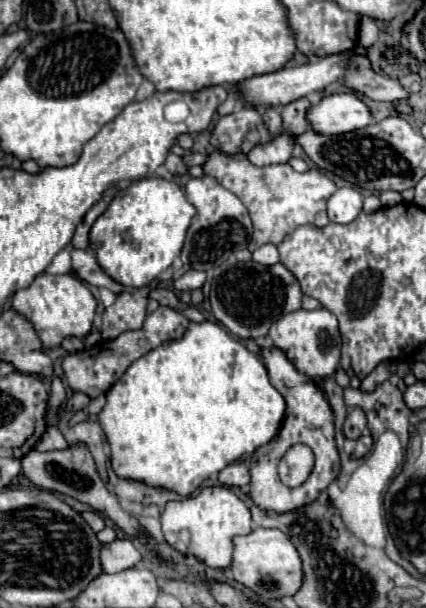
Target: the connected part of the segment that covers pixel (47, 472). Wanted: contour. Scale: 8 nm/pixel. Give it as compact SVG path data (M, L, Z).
M74 444L70 446L68 450L52 450L52 452L38 452L38 450L32 450L28 452L26 456L20 458L22 462L22 474L38 488L42 490L52 490L52 492L60 492L60 494L66 494L66 496L72 496L88 506L92 506L94 510L100 510L104 512L110 520L114 520L114 524L118 528L122 528L126 534L130 536L138 536L142 544L148 542L146 536L142 536L138 532L138 518L134 516L128 516L128 512L120 506L120 502L116 500L116 494L112 494L104 482L100 480L98 472L96 472L96 464L92 460L92 454L90 450L84 446L84 444Z

